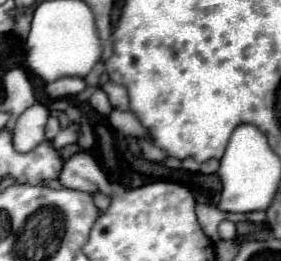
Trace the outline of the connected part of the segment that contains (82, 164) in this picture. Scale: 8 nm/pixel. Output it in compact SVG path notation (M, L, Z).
M80 151L64 161L58 181L62 183L62 187L68 187L68 189L78 189L78 191L86 191L86 193L102 191L106 195L112 193L108 179L100 171L94 157L86 151Z

